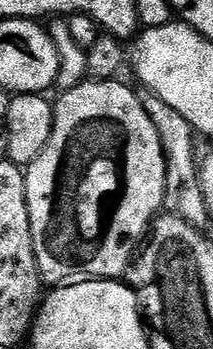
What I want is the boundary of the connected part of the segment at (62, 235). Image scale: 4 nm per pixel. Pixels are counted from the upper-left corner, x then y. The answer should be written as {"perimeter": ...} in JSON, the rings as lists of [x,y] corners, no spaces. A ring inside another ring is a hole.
{"perimeter":[[[87,79],[83,81],[82,84],[65,90],[65,92],[61,94],[62,98],[57,98],[57,100],[54,101],[54,126],[52,127],[52,139],[48,139],[48,147],[44,147],[44,151],[40,151],[40,155],[25,170],[26,198],[28,199],[28,207],[30,208],[30,230],[32,231],[32,243],[34,244],[34,258],[36,259],[36,263],[38,264],[38,270],[40,271],[42,280],[47,286],[57,287],[63,283],[73,282],[75,279],[121,278],[123,274],[125,274],[126,270],[130,268],[132,262],[135,260],[140,246],[147,240],[148,234],[156,218],[163,212],[164,206],[166,204],[166,156],[164,155],[164,151],[162,150],[160,135],[156,135],[156,127],[152,123],[152,119],[148,119],[148,111],[144,111],[141,96],[139,96],[137,92],[134,94],[128,86],[121,85],[120,82],[121,80],[118,79],[115,79],[113,81],[91,81]]]}

